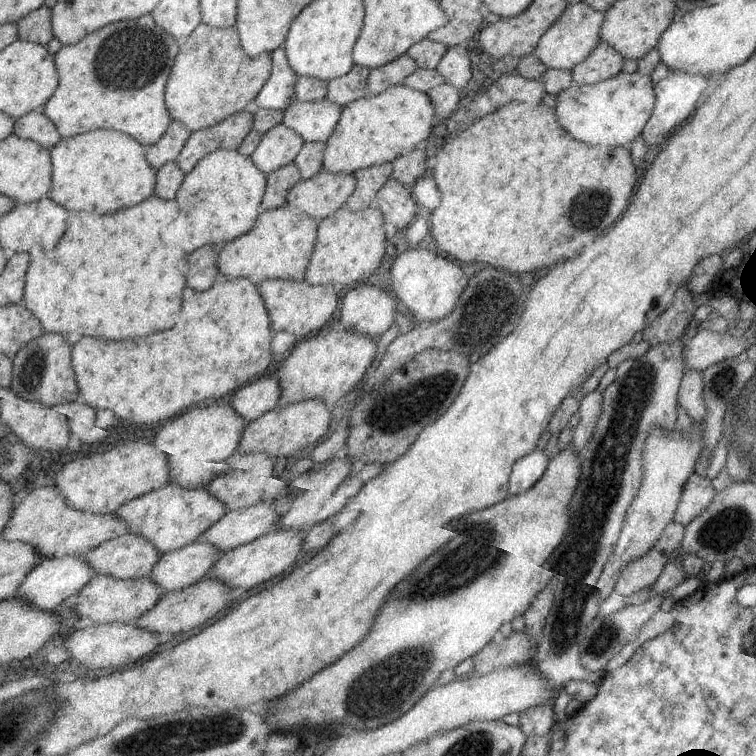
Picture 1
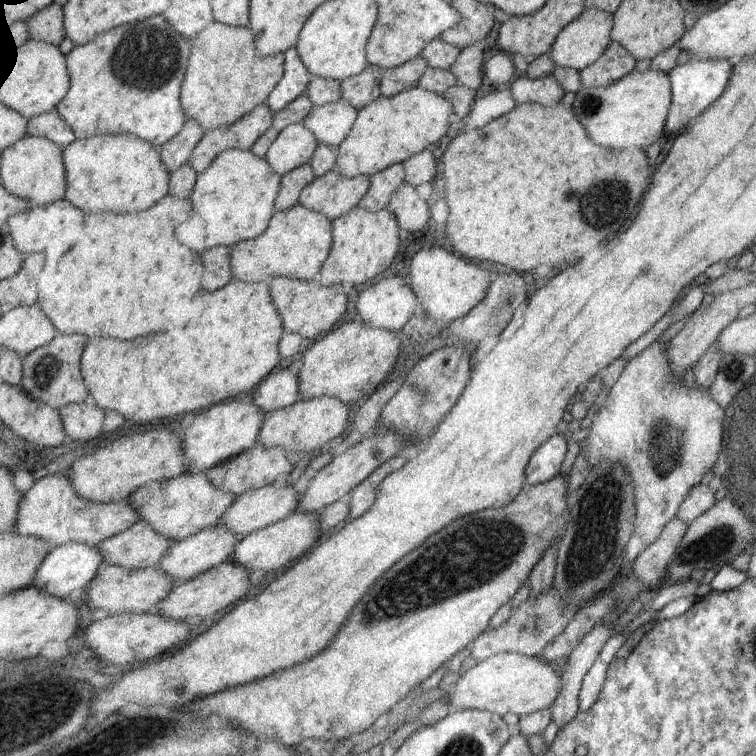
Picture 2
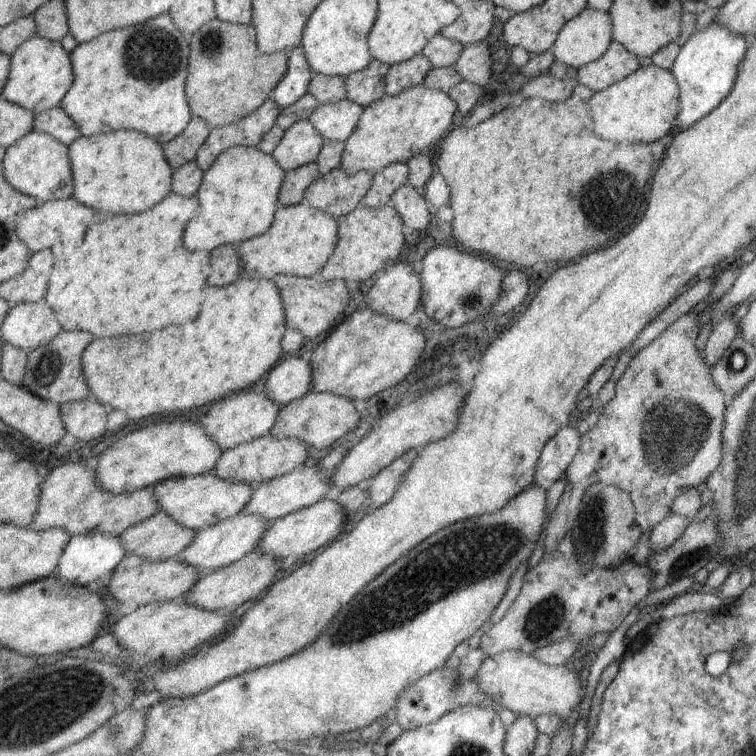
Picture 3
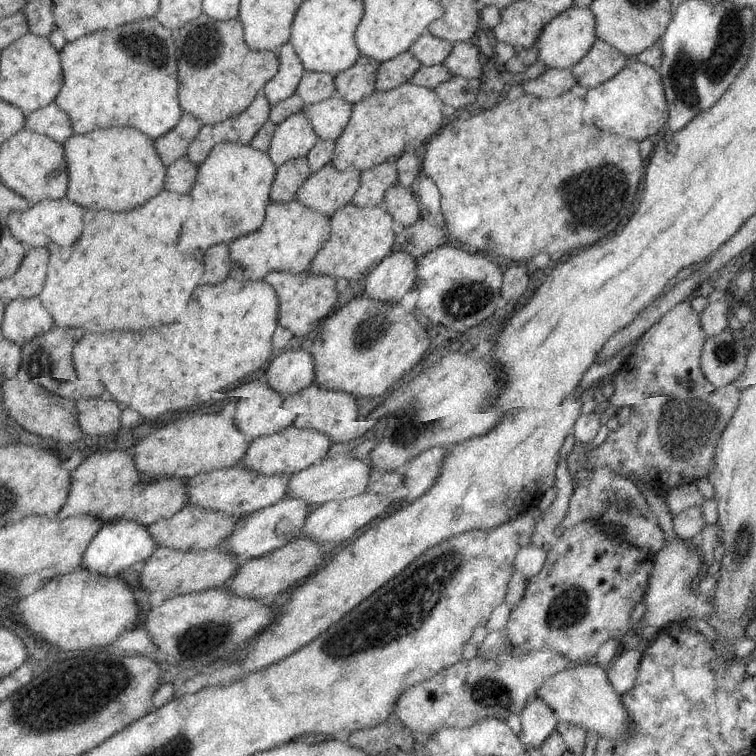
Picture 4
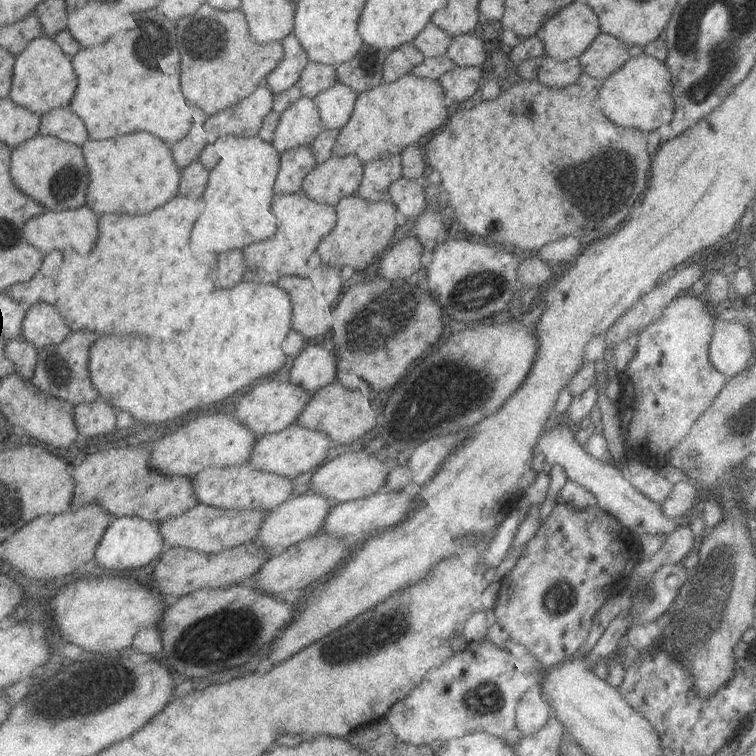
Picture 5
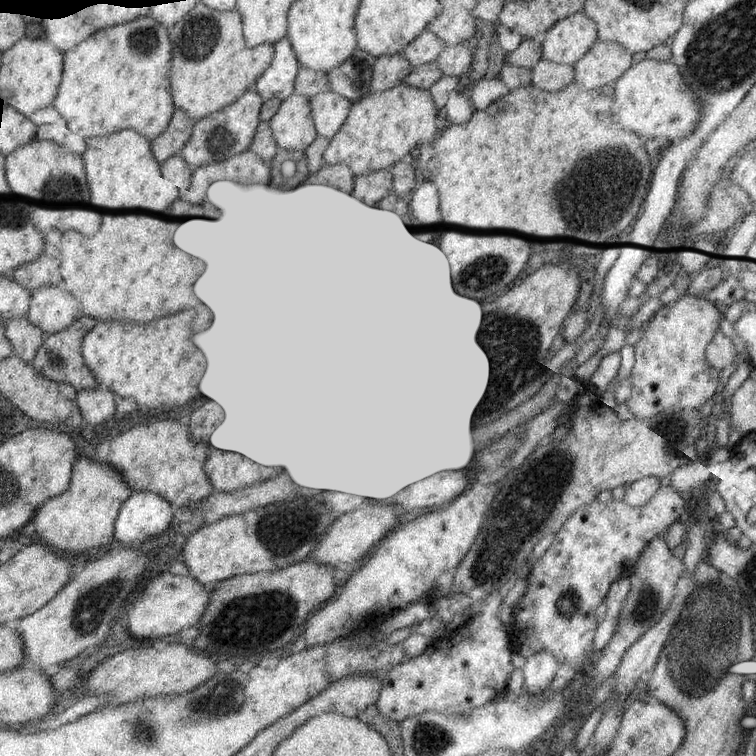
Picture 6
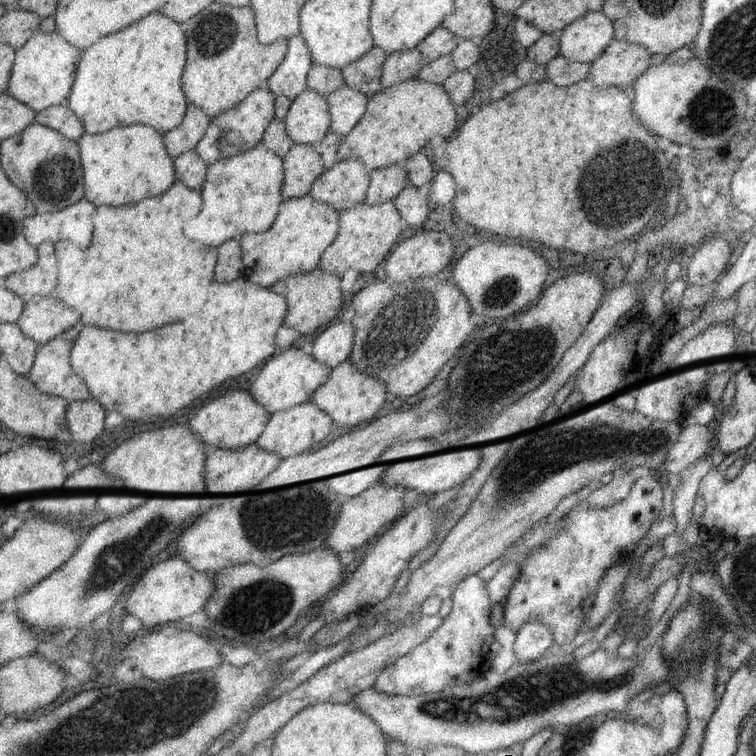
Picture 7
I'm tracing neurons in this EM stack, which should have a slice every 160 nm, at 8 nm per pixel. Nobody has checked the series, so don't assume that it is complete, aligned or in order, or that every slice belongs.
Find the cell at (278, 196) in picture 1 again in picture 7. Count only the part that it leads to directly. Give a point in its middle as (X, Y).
(302, 164)

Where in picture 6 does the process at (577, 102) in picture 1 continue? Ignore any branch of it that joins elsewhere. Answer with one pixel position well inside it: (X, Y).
(650, 98)

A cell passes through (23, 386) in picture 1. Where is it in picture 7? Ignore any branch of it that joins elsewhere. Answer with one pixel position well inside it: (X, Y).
(52, 372)

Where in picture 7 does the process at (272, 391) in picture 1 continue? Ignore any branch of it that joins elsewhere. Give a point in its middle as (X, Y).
(333, 346)

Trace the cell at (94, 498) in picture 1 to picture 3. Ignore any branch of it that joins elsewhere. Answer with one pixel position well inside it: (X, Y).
(141, 459)

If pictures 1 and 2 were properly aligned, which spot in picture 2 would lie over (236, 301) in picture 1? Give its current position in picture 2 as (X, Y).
(244, 304)

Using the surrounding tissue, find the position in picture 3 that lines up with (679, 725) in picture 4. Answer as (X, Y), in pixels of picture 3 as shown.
(668, 725)

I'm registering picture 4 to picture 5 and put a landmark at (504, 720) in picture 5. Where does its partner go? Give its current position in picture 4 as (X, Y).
(511, 713)

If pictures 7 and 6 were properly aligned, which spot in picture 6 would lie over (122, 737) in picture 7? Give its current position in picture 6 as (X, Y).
(132, 745)

